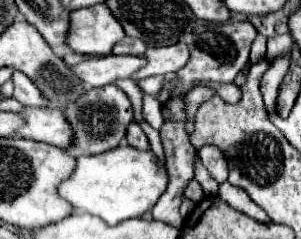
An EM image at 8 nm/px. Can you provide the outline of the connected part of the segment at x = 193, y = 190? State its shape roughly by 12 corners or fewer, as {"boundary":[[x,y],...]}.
{"boundary":[[192,179],[184,195],[195,203],[205,197],[202,186]]}

